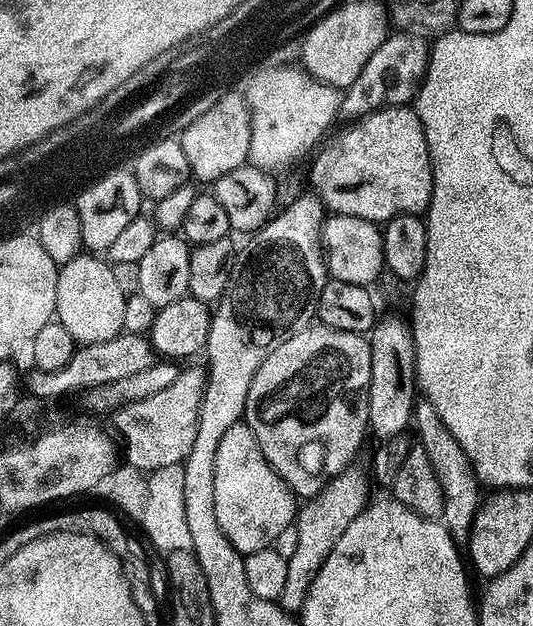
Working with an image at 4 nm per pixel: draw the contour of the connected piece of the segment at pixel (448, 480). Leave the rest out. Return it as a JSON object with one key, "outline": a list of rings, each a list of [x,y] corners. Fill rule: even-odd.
{"outline":[[[415,399],[412,428],[413,431],[418,431],[417,443],[424,450],[424,454],[428,454],[428,462],[432,462],[432,470],[436,470],[436,478],[442,487],[444,510],[440,517],[441,523],[446,525],[455,544],[465,545],[470,539],[470,527],[480,503],[480,495],[478,496],[479,478],[470,465],[468,454],[464,454],[460,442],[456,442],[456,438],[452,438],[448,426],[444,426],[436,406],[432,406],[430,400]]]}

